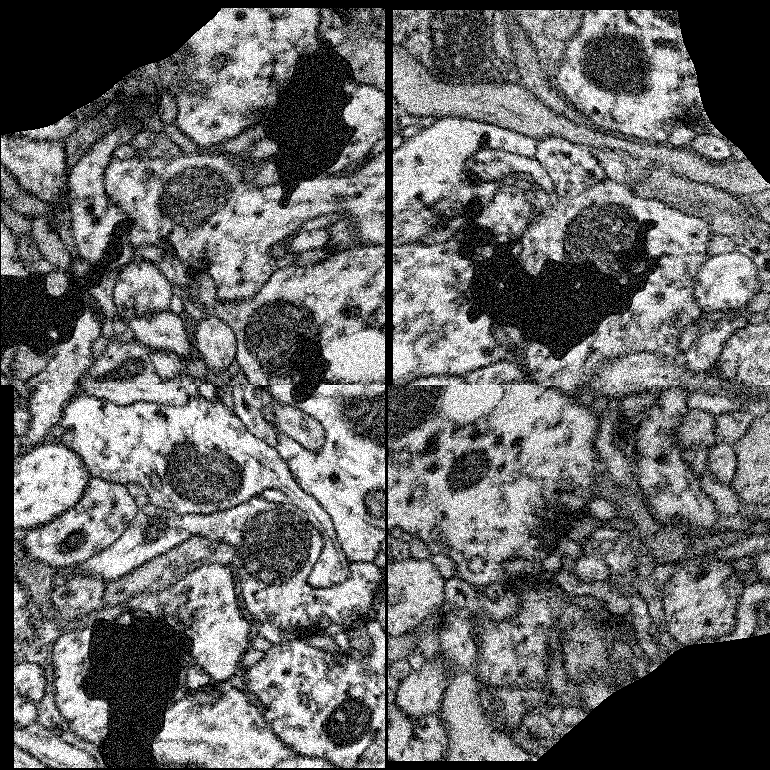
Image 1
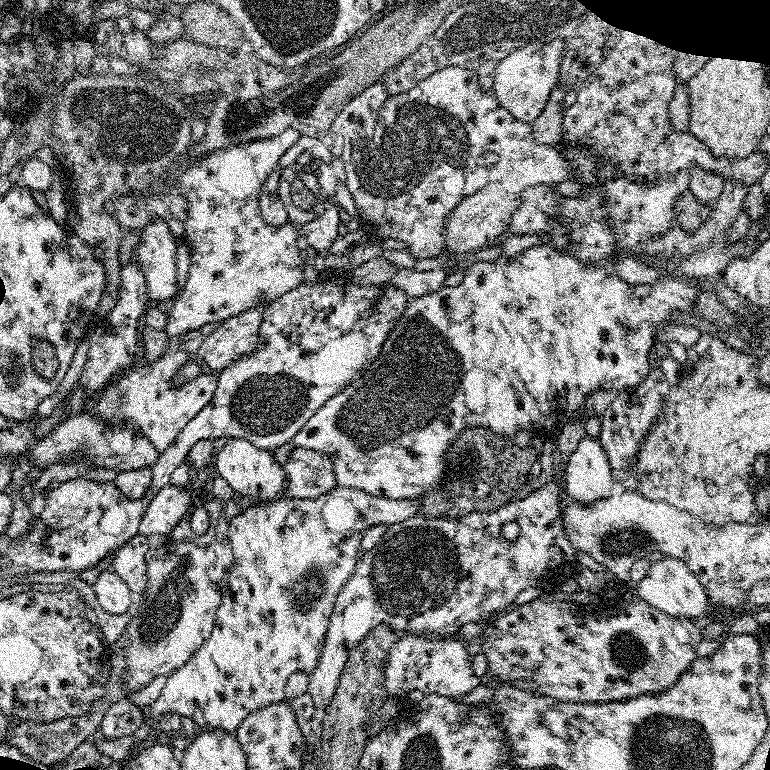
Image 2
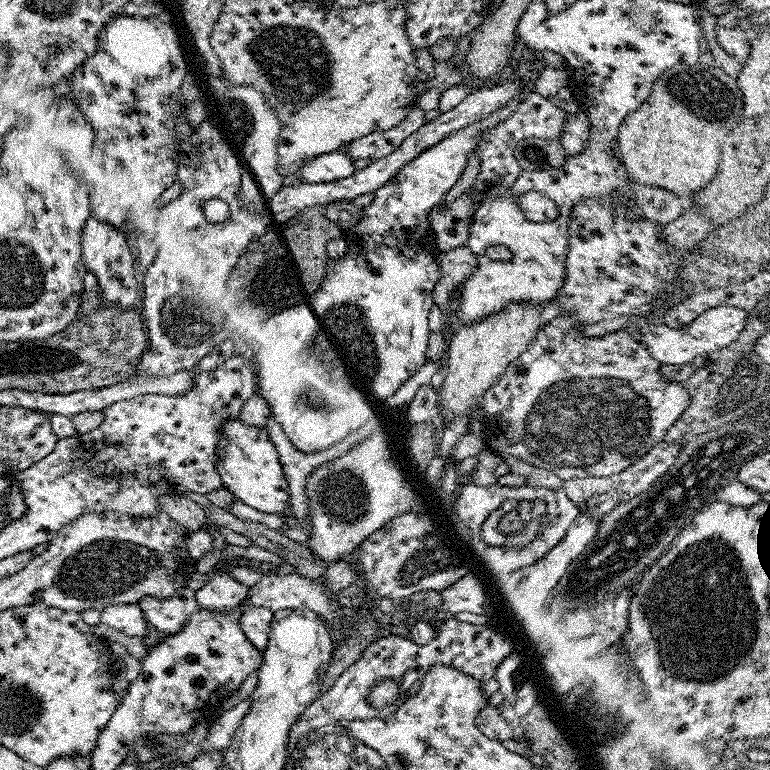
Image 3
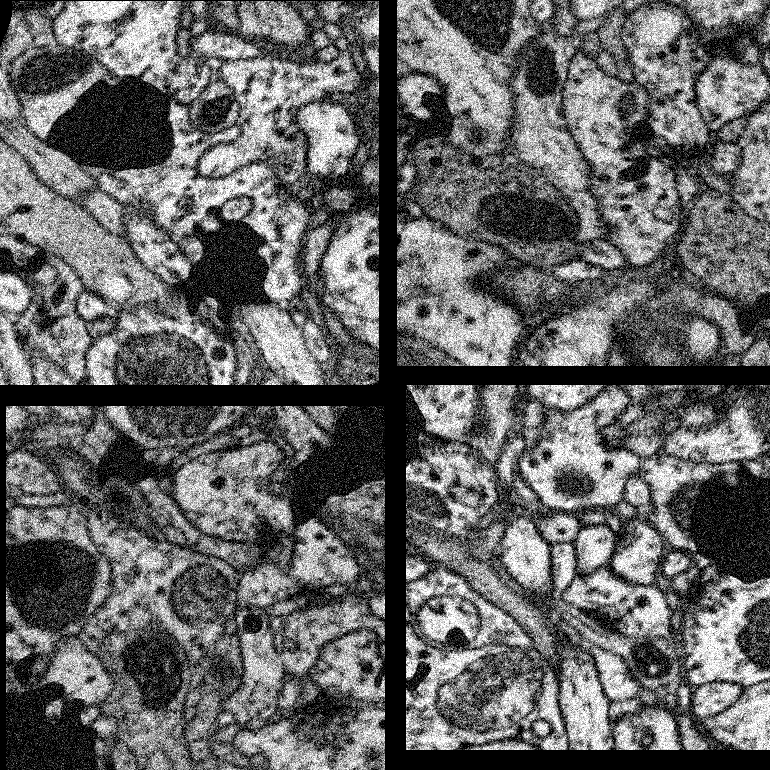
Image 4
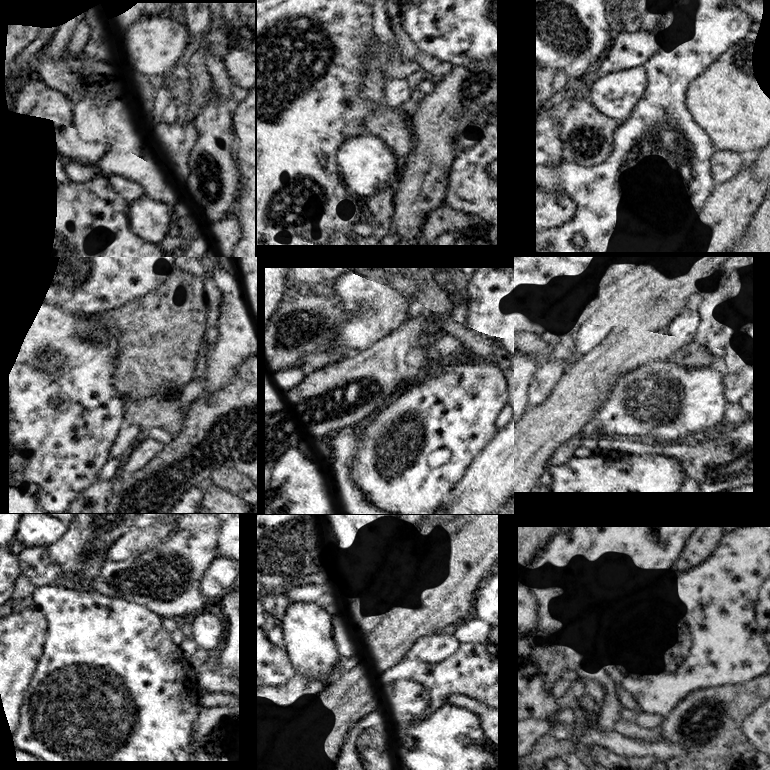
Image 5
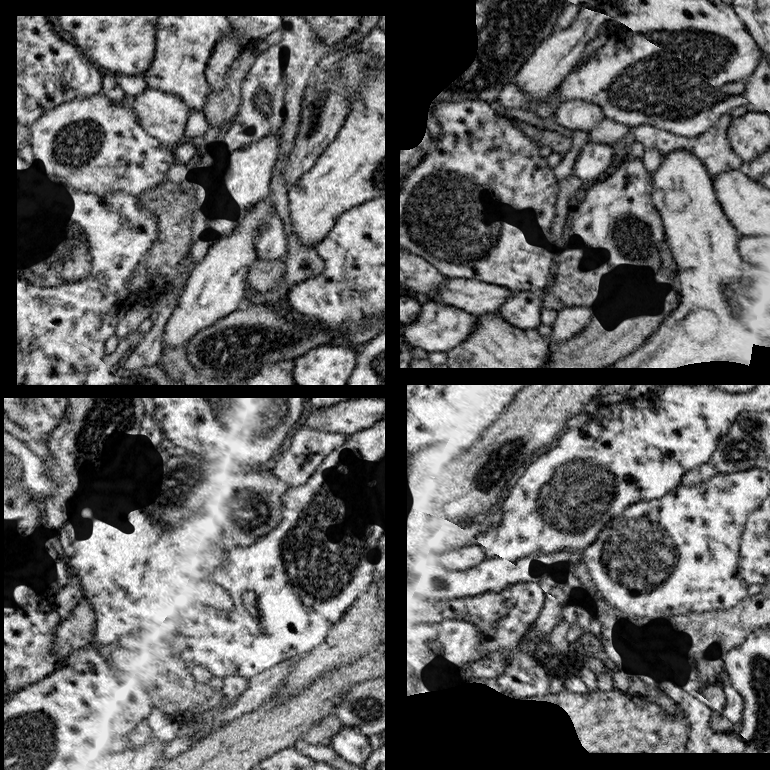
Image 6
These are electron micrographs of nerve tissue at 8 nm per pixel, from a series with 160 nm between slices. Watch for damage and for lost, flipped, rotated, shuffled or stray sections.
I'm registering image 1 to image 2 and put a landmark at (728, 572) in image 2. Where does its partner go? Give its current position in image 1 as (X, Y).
(451, 745)

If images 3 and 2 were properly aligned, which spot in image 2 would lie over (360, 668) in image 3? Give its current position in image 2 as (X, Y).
(108, 372)

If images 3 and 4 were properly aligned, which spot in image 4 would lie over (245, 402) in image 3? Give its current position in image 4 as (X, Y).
(561, 304)

